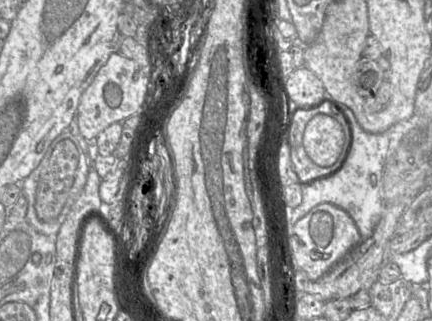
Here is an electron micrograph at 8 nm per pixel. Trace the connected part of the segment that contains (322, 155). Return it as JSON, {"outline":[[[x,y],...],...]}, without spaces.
{"outline":[[[323,113],[306,125],[302,146],[308,157],[320,167],[334,167],[344,155],[345,134],[339,122]]]}

